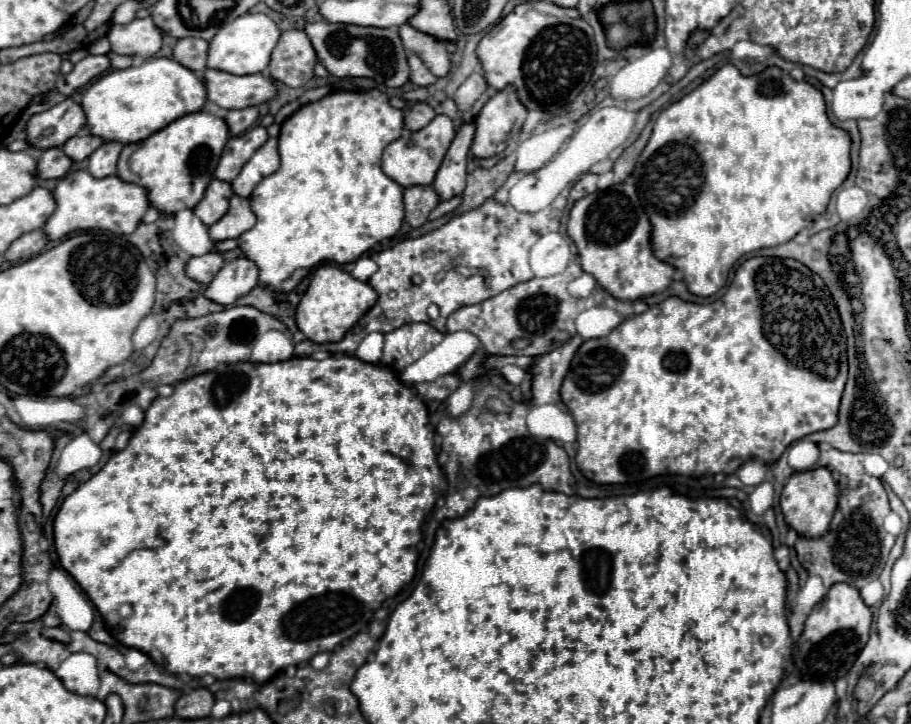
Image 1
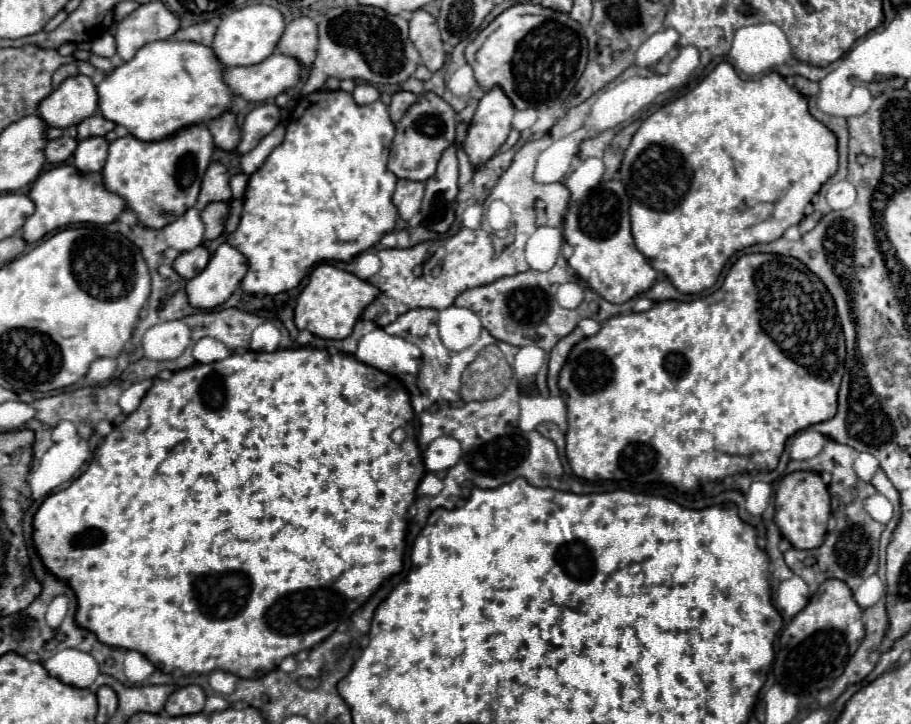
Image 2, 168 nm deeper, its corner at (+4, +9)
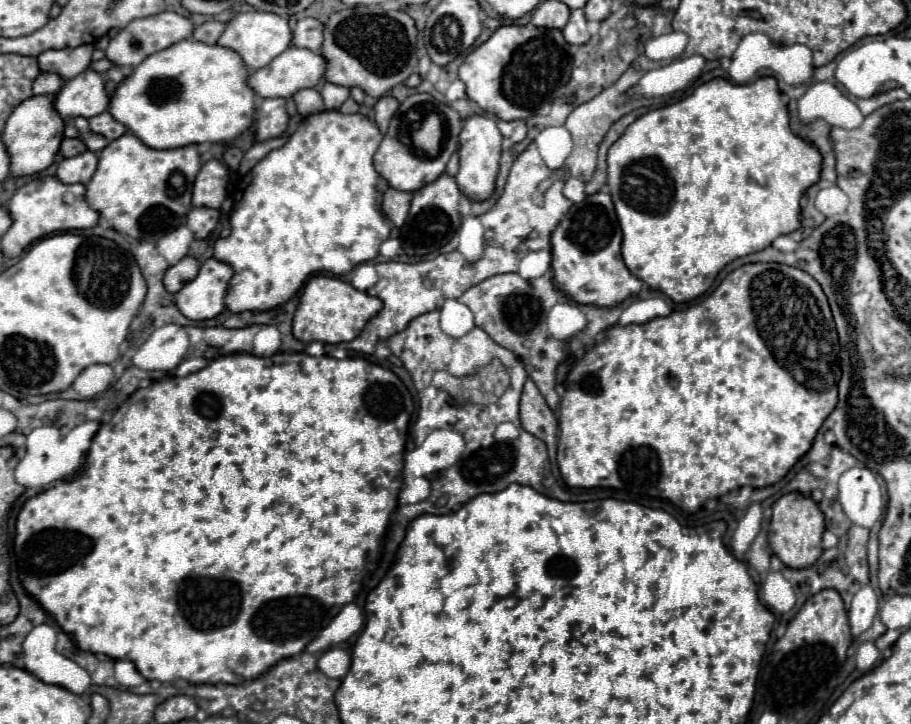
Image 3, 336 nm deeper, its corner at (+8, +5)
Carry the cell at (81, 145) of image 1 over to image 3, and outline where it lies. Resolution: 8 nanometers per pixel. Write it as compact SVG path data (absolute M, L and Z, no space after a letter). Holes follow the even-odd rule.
M105 111L105 113L101 113L101 115L91 117L91 119L89 119L89 127L91 127L91 131L93 131L93 133L99 133L99 135L107 137L109 141L119 139L119 137L127 131L127 129L125 129L125 125L117 123L117 121L111 117L111 113L109 113L109 111Z

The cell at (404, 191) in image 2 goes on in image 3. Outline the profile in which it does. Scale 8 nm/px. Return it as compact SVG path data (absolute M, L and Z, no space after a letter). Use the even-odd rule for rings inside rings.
M387 189L383 195L383 213L393 221L393 225L401 227L407 219L409 205L411 205L413 193L407 191L397 191L397 189Z

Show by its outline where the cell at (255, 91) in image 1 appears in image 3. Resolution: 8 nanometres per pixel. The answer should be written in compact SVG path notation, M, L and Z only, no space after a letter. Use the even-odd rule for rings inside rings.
M289 47L285 49L279 57L275 57L269 67L265 69L257 69L249 75L247 85L255 91L255 95L259 97L293 97L297 91L307 89L307 87L315 87L321 77L325 73L325 61L321 57L321 53L311 53L309 49L297 49L297 47Z

